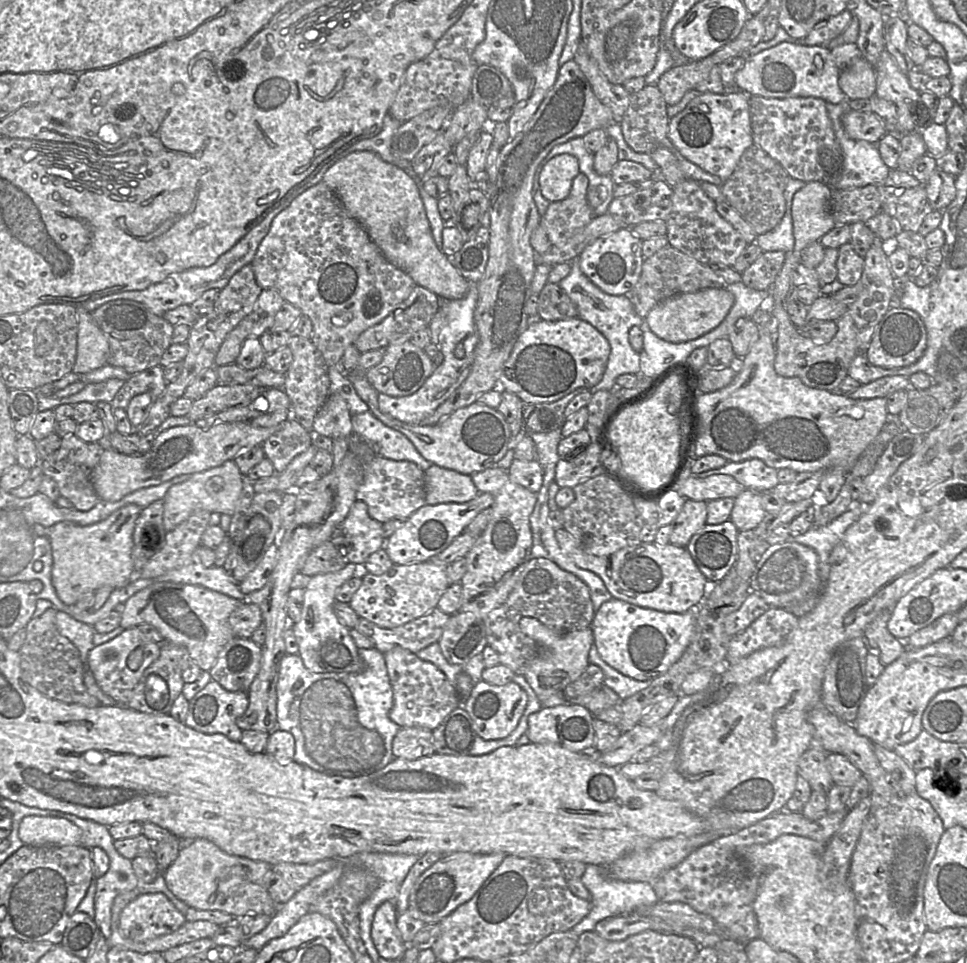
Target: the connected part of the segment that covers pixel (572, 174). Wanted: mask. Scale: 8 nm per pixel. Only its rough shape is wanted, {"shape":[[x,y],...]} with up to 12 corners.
{"shape":[[555,156],[539,185],[550,203],[565,199],[579,173],[575,156]]}

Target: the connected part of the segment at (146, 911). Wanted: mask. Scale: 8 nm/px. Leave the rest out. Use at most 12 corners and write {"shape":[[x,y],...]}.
{"shape":[[162,893],[121,911],[122,935],[141,942],[170,934],[185,916]]}

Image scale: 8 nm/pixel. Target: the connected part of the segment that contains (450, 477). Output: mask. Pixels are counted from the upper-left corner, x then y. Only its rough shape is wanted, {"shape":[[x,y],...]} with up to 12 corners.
{"shape":[[432,464],[426,504],[465,503],[479,491],[470,475]]}

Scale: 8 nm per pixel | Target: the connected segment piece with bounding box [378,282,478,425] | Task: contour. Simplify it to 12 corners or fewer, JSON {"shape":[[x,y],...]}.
{"shape":[[477,283],[441,299],[443,362],[413,394],[378,394],[381,412],[420,424],[470,373]]}

